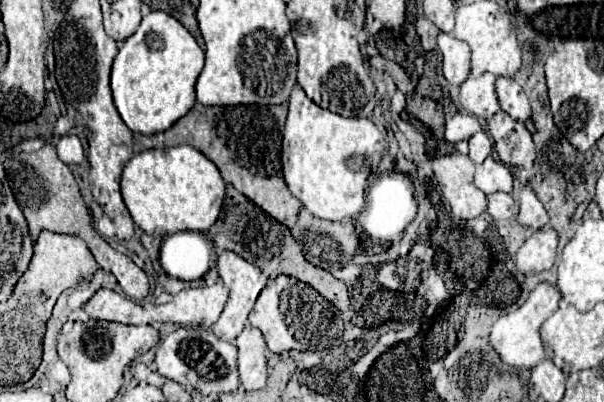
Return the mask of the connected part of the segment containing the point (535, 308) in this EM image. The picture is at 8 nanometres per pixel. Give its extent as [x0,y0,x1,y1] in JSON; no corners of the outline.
[491,242,562,368]

